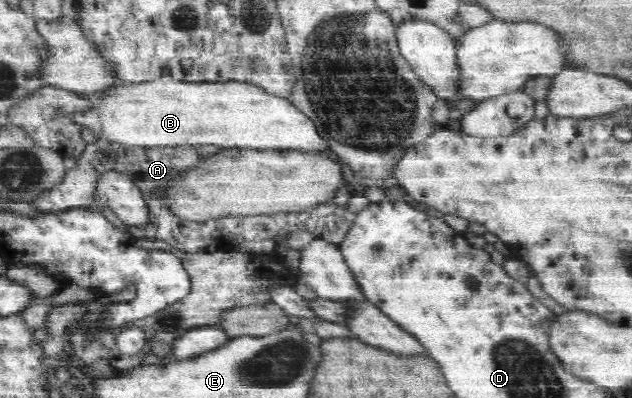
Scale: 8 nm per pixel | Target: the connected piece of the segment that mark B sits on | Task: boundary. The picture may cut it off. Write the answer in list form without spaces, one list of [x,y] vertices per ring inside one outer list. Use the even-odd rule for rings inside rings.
[[[163,76],[155,81],[117,86],[106,91],[102,102],[91,111],[81,112],[76,122],[90,128],[95,137],[143,147],[211,143],[221,149],[315,152],[330,147],[313,120],[289,97],[273,95],[260,85],[241,81],[199,83]]]

